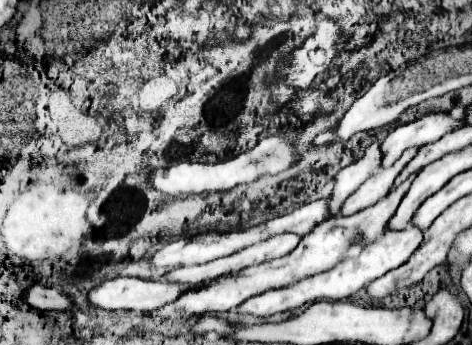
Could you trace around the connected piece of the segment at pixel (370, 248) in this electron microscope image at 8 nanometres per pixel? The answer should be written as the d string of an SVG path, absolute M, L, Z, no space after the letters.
M412 224L408 228L404 228L404 230L386 230L380 238L376 238L370 244L366 244L358 256L350 256L350 258L344 258L342 262L338 262L338 266L334 270L326 270L326 272L316 274L312 278L304 278L300 282L294 282L292 286L266 290L264 294L252 296L252 298L248 298L246 302L242 302L238 306L238 312L254 314L258 318L266 318L266 316L272 316L272 314L278 314L278 312L286 312L286 310L294 310L294 308L300 308L304 304L312 304L312 302L318 302L318 300L350 298L360 288L368 286L376 278L384 276L388 270L402 266L414 254L414 250L420 244L422 244L422 230L412 226Z

